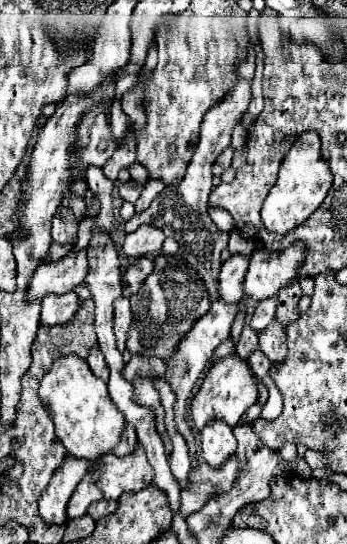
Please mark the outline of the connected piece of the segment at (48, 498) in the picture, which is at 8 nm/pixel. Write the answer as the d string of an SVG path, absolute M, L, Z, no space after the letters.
M65 455L63 465L53 473L47 489L39 497L39 515L47 523L63 523L65 517L65 507L75 491L77 483L83 479L87 473L91 461L87 459L77 459L73 455Z

